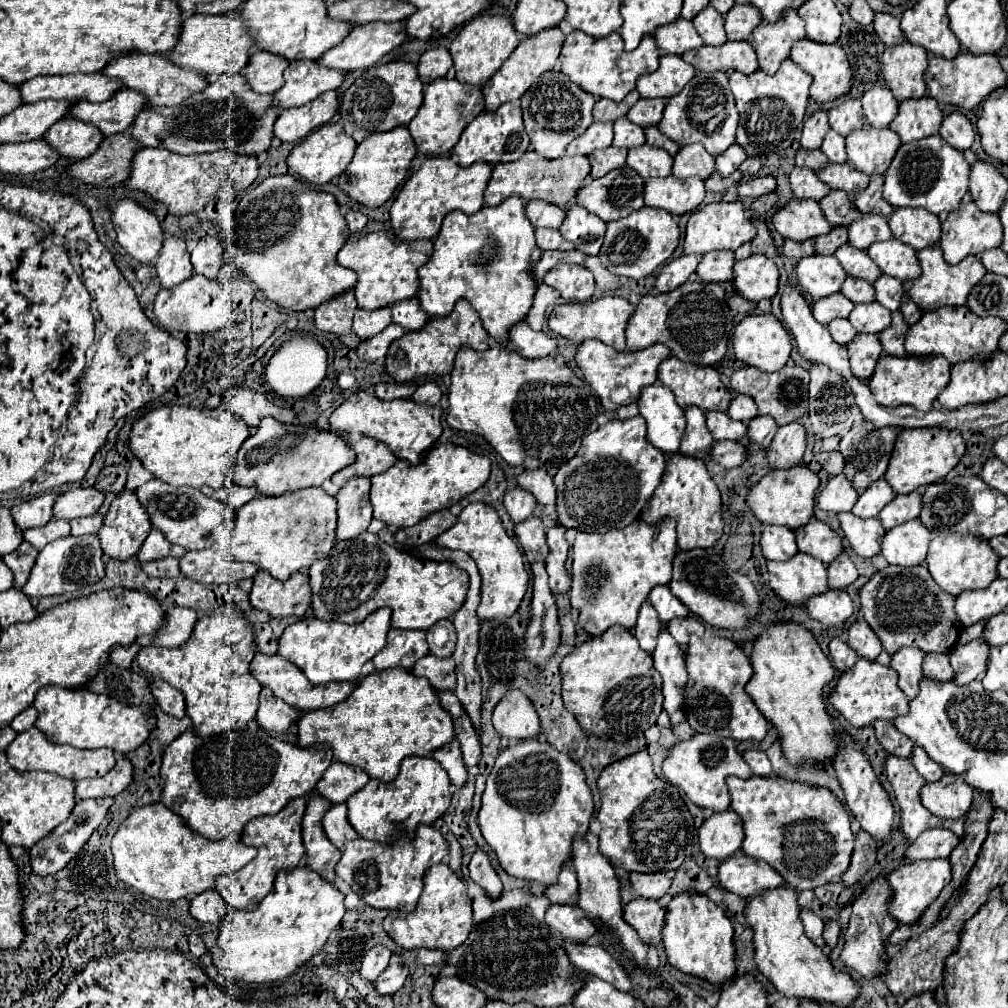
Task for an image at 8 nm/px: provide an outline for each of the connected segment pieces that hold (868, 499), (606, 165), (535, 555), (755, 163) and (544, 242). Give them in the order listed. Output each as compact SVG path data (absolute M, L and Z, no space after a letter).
M884 478L876 480L872 486L868 486L868 490L864 490L858 498L858 502L852 508L854 516L860 518L876 518L880 514L880 510L892 502L894 498L894 490L888 486L888 482Z
M606 148L606 150L596 150L594 154L590 154L590 164L592 164L592 172L590 176L592 178L602 178L604 174L608 174L610 170L616 170L616 168L624 168L626 164L626 150L620 150L620 148Z
M538 516L526 518L520 524L514 524L514 534L520 540L520 546L530 562L544 560L548 556L546 544L546 528Z
M748 156L746 162L740 164L740 172L744 176L756 176L760 170L762 170L762 162L758 158L752 158L752 156Z
M538 228L536 230L536 242L542 252L546 250L572 250L574 246L566 242L558 230L548 230L548 228Z

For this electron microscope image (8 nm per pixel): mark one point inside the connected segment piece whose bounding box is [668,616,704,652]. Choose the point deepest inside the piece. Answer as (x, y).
(681, 628)

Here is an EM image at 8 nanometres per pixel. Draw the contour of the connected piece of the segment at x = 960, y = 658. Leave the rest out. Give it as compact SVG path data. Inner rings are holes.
M982 638L956 646L950 652L950 664L956 670L954 682L968 684L968 682L980 678L986 672L988 652L990 652L990 646Z

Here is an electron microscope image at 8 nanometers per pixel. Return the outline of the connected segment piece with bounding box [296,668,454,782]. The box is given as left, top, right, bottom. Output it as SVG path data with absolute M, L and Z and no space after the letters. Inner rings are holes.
M388 668L388 670L376 670L348 696L348 700L328 706L322 710L306 712L298 722L298 744L300 746L312 746L312 744L328 744L334 752L334 758L342 764L358 766L362 768L370 778L376 778L380 782L392 782L398 774L400 762L406 756L430 756L440 746L454 740L454 722L452 716L442 708L432 684L426 678L416 678L404 668Z

